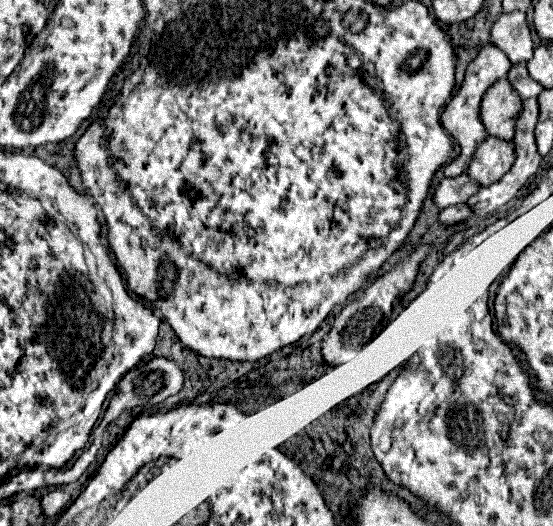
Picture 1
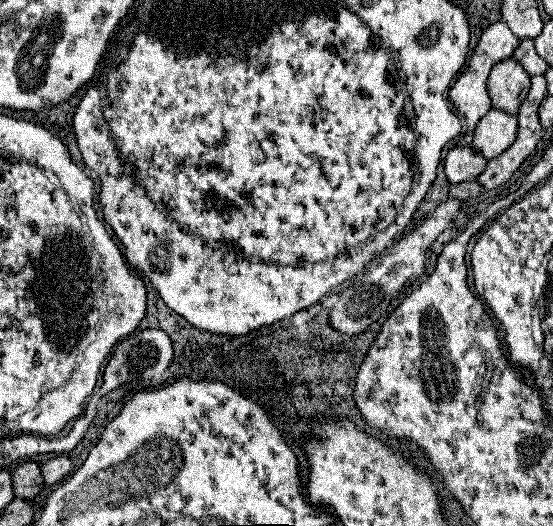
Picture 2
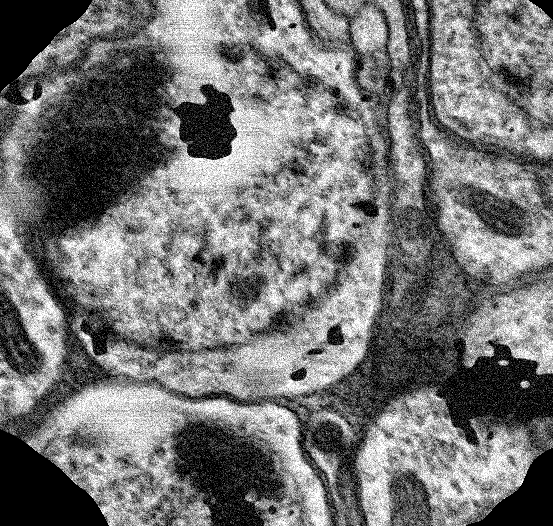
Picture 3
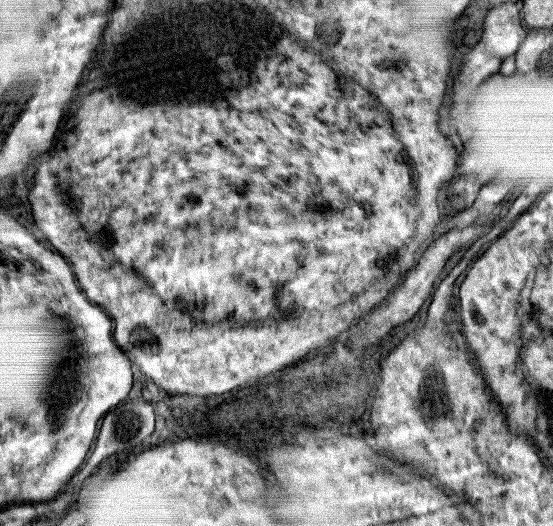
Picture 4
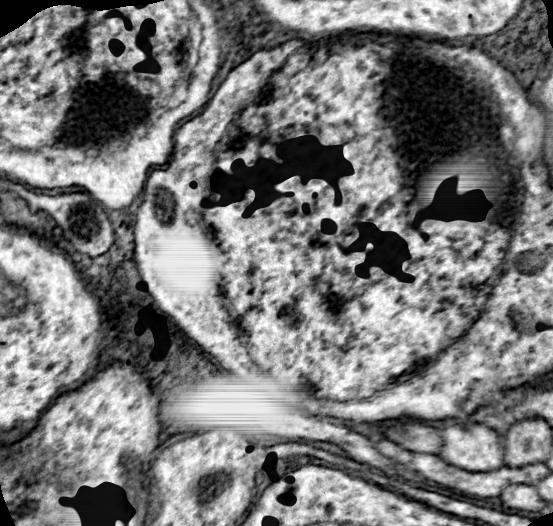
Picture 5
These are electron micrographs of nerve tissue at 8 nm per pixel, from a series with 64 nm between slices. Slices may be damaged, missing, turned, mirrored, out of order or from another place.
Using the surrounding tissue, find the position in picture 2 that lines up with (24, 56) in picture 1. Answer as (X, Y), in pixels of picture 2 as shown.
(25, 15)

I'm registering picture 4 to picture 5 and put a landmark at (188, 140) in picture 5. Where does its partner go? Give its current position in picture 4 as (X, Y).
(95, 285)

